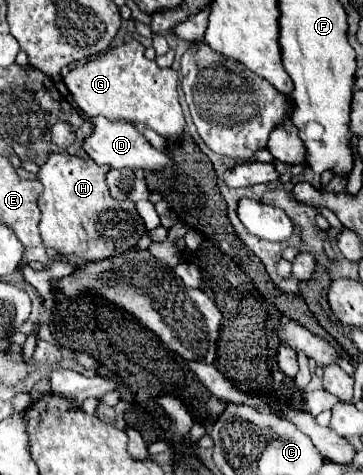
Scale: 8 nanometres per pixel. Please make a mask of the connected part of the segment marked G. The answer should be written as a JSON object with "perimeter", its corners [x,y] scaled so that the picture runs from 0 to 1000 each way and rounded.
{"perimeter":[[[375,84],[303,101],[264,126],[204,139],[176,177],[204,202],[215,227],[242,244],[287,244],[309,257],[397,261],[457,295],[485,295],[507,278],[507,240],[490,219],[490,156],[474,143],[441,143],[397,118],[397,97]]]}

